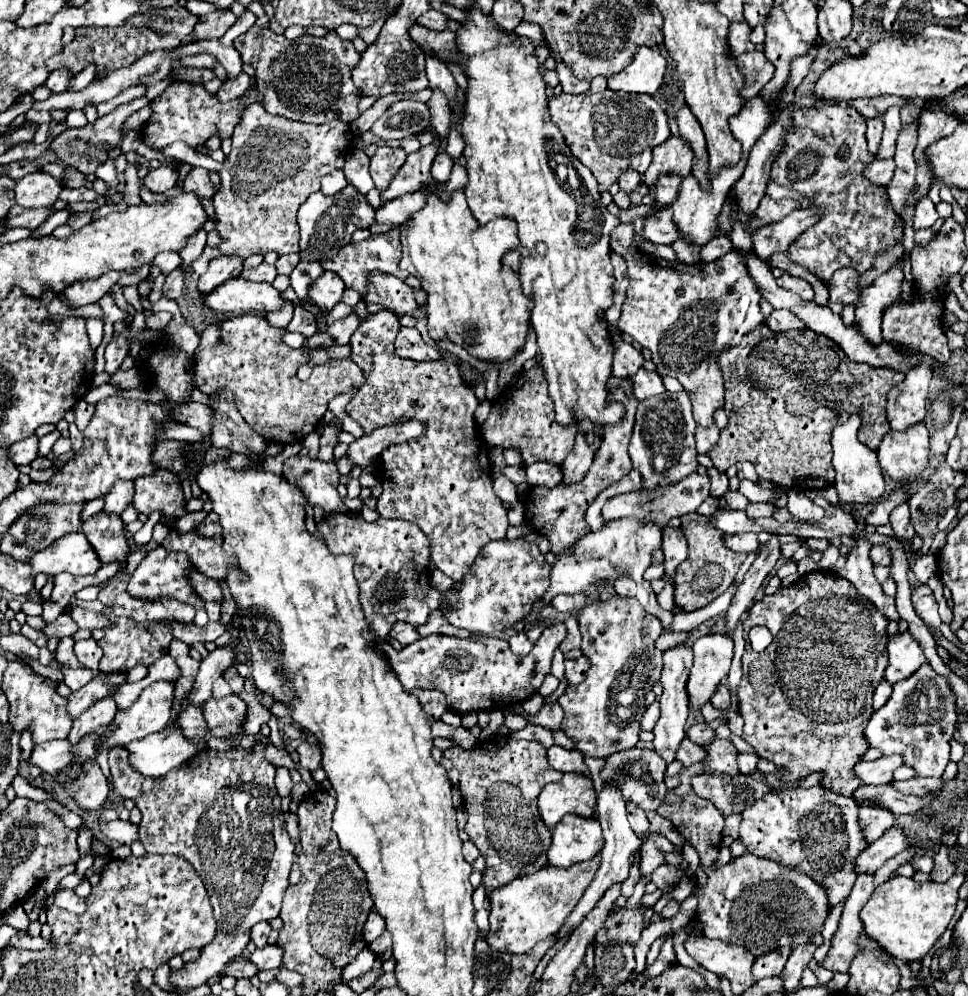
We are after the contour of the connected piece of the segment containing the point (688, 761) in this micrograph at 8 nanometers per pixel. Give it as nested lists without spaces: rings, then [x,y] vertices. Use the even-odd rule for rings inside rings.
[[[685,738],[685,742],[681,742],[681,750],[677,750],[677,760],[683,764],[683,768],[691,768],[693,764],[705,762],[707,758],[707,750],[693,744],[689,738]]]

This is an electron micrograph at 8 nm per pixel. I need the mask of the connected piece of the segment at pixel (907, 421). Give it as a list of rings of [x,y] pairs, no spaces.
[[[917,366],[909,370],[905,380],[889,392],[887,418],[891,430],[903,432],[913,424],[925,422],[931,378],[929,366]]]

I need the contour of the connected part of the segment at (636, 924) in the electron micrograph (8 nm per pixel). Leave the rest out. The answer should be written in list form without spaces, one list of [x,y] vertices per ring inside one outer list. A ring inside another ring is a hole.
[[[639,904],[635,908],[623,908],[623,910],[613,912],[607,918],[605,926],[597,932],[597,938],[595,938],[593,948],[605,946],[609,942],[623,942],[623,944],[635,946],[637,940],[641,938],[645,910],[647,910],[647,906],[645,904]]]

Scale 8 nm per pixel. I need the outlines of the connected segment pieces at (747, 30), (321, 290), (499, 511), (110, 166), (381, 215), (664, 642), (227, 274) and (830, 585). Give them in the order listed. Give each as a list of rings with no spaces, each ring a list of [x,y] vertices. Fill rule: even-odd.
[[[743,20],[743,22],[731,22],[729,28],[729,44],[733,46],[733,52],[739,56],[745,50],[753,50],[753,44],[749,40],[751,34],[751,26]]]
[[[325,272],[317,282],[313,282],[313,302],[317,302],[321,310],[329,312],[335,304],[341,302],[343,290],[345,284],[341,282],[341,278],[337,278],[337,274],[333,272]]]
[[[381,310],[377,314],[367,316],[365,322],[359,324],[351,338],[351,360],[365,370],[365,386],[351,398],[347,404],[347,414],[363,428],[365,434],[371,434],[383,426],[395,426],[407,420],[419,420],[425,426],[425,432],[417,440],[391,444],[377,456],[377,468],[381,468],[381,486],[383,494],[377,498],[377,512],[383,518],[399,518],[417,524],[429,540],[431,560],[433,564],[445,572],[453,580],[461,580],[461,574],[469,570],[481,548],[491,540],[505,538],[509,522],[505,518],[505,508],[497,494],[493,492],[493,478],[491,478],[491,462],[489,462],[489,448],[481,440],[477,422],[475,422],[475,408],[479,400],[475,396],[473,386],[469,386],[457,364],[447,360],[435,362],[415,362],[415,360],[401,360],[395,354],[395,336],[401,324],[399,318],[389,312]]]
[[[109,159],[105,162],[105,164],[99,166],[95,175],[97,178],[102,179],[110,187],[116,187],[119,183],[114,159]]]
[[[417,190],[413,194],[405,194],[401,198],[395,198],[391,202],[385,202],[377,212],[375,212],[375,222],[381,224],[391,224],[393,228],[401,226],[403,222],[411,220],[411,216],[425,208],[425,202],[431,194],[427,194],[427,190]]]
[[[675,632],[675,634],[661,634],[659,638],[657,638],[657,650],[667,650],[667,648],[671,648],[671,646],[677,646],[677,644],[681,644],[681,642],[685,642],[685,638],[687,638],[689,634],[687,632]]]
[[[215,258],[213,262],[209,262],[207,272],[199,278],[201,296],[211,294],[217,286],[221,286],[227,280],[241,276],[241,268],[243,268],[241,258]]]
[[[815,570],[801,576],[795,584],[779,588],[771,596],[763,596],[751,606],[749,618],[743,622],[743,636],[747,640],[743,654],[743,678],[737,686],[741,698],[739,712],[745,720],[743,740],[747,740],[761,758],[771,760],[775,766],[787,770],[781,778],[793,784],[797,778],[805,778],[811,772],[823,772],[823,786],[851,796],[859,788],[859,780],[853,778],[853,766],[859,756],[867,752],[863,730],[873,714],[871,698],[887,666],[887,622],[881,612],[853,590],[851,582],[845,582],[839,574],[827,570]],[[751,626],[767,626],[773,634],[773,642],[763,650],[755,652],[749,644],[747,632]]]

